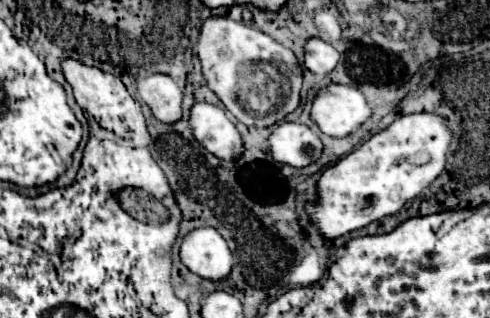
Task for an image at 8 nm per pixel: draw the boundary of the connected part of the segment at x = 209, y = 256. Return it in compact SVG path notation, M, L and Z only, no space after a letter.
M216 228L192 230L180 246L182 262L198 276L220 282L232 272L232 252Z

